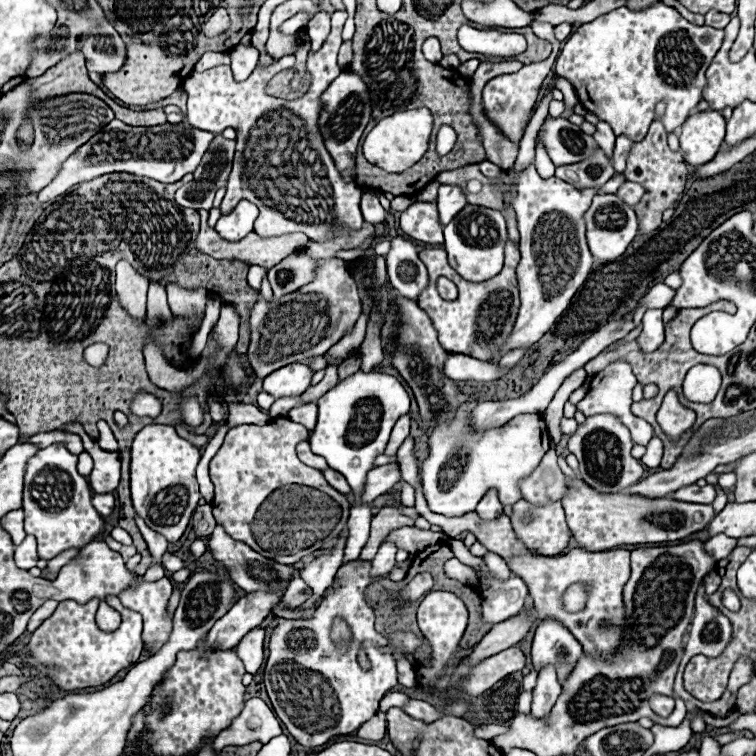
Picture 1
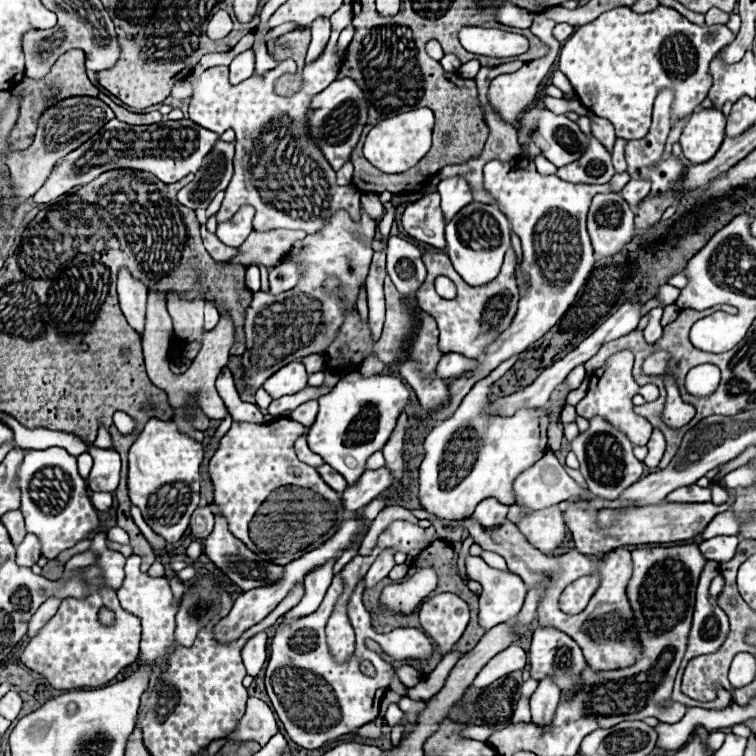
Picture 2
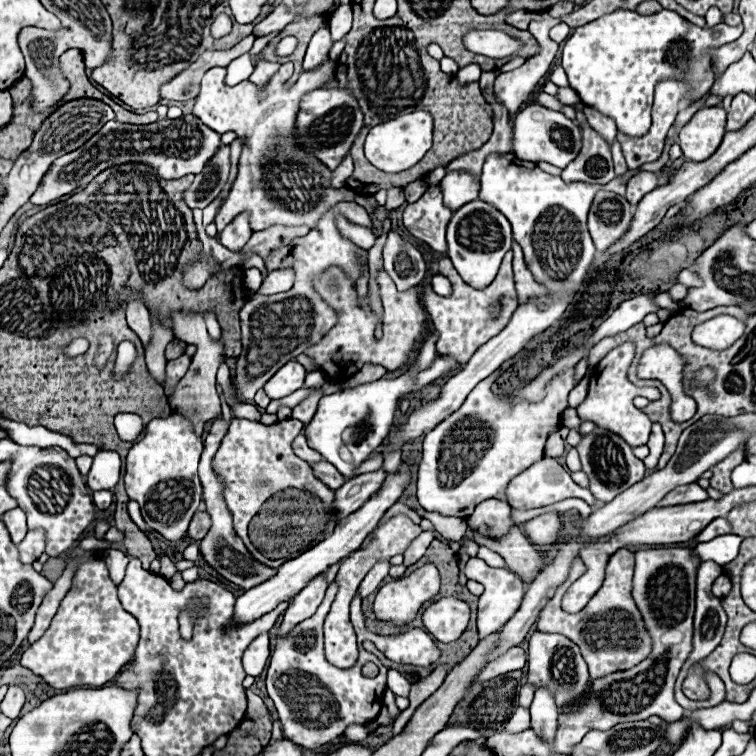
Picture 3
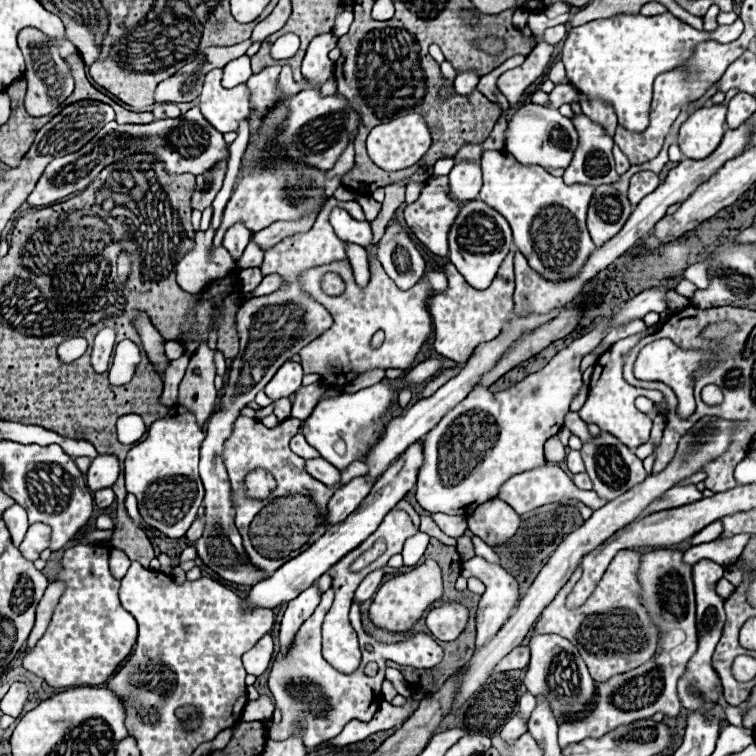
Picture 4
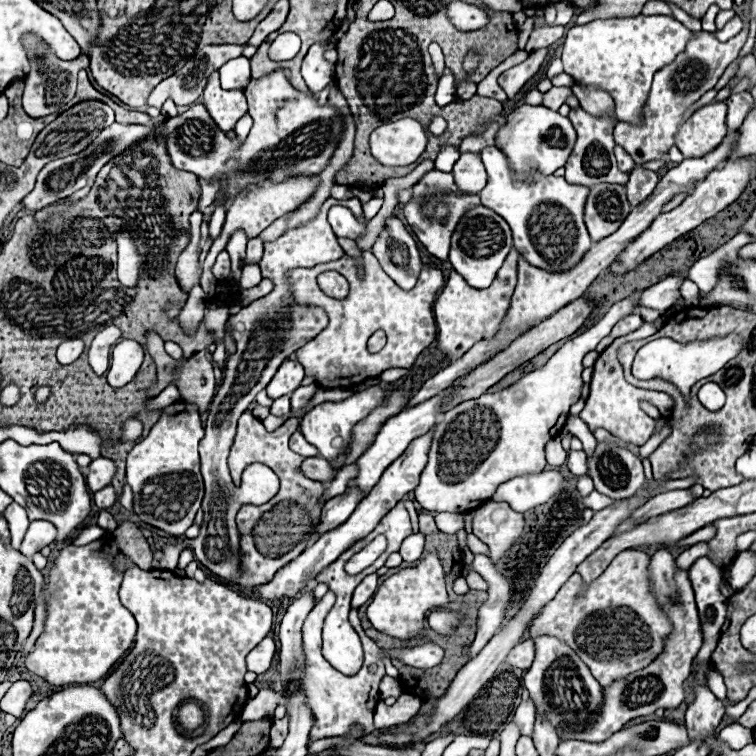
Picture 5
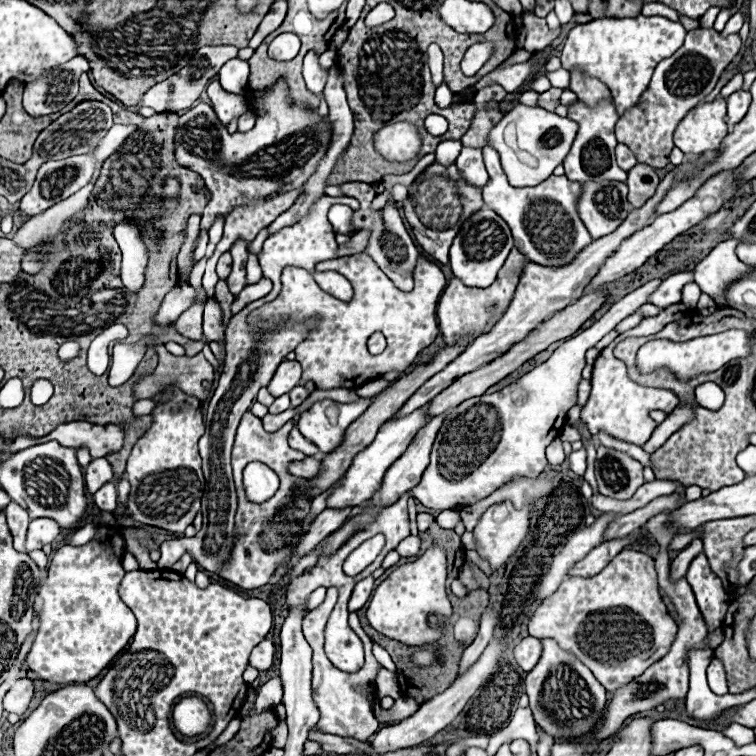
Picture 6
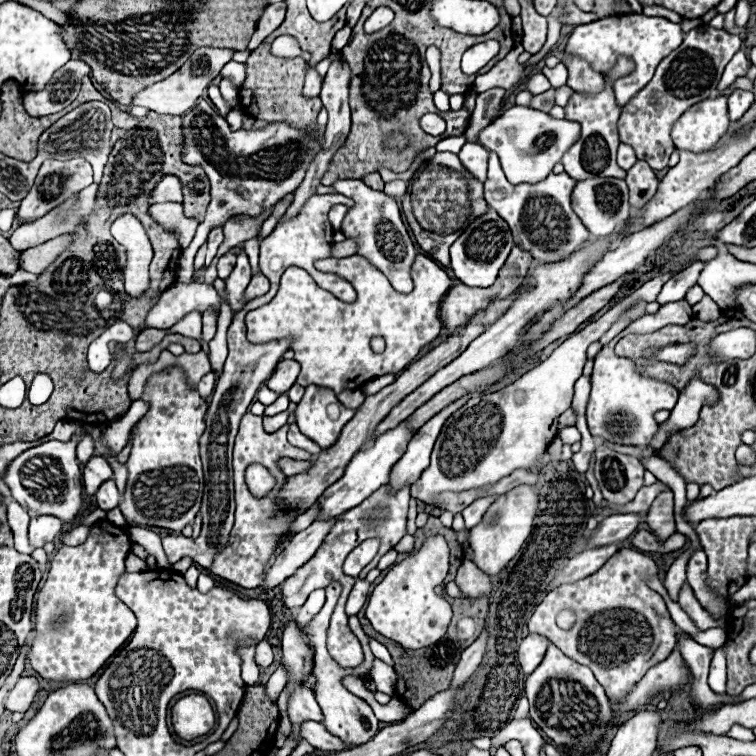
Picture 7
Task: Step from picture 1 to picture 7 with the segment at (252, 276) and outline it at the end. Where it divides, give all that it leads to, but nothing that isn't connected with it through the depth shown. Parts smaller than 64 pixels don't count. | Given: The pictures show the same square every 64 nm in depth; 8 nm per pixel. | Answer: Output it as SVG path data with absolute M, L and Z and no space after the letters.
M252 238L248 242L244 242L243 249L248 258L250 258L250 268L252 268L252 274L256 274L260 268L258 268L258 240Z

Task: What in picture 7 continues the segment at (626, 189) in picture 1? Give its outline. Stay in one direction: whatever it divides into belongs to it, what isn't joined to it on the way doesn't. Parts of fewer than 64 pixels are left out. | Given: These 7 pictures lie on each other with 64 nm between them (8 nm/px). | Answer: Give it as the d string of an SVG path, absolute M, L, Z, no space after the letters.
M638 160L638 162L628 170L626 184L628 184L628 188L630 188L630 204L632 204L634 208L642 208L648 200L654 198L660 180L656 178L654 170L652 170L644 160Z

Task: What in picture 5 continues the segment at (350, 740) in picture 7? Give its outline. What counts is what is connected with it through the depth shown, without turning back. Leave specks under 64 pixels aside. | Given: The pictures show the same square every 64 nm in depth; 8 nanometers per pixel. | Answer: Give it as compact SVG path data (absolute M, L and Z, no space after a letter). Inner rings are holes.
M326 592L324 598L316 604L316 608L308 614L304 626L302 626L302 650L304 650L304 656L306 656L306 664L304 664L304 676L300 680L300 686L302 686L302 692L306 696L306 704L308 708L312 710L314 714L314 724L312 724L312 730L310 730L310 738L308 742L316 742L320 738L332 738L332 736L342 736L350 730L352 724L360 724L364 726L368 732L374 730L372 726L372 714L374 714L374 708L380 700L380 694L378 694L378 686L380 686L380 680L384 678L384 662L382 658L378 656L378 652L368 652L368 648L376 648L374 640L368 638L362 630L361 621L358 616L357 609L351 609L349 613L349 622L354 630L360 634L362 638L362 648L364 648L364 666L360 668L358 674L354 676L344 676L342 672L334 670L322 656L320 652L320 646L322 646L322 624L324 624L324 618L326 618L326 610L332 608L336 596L334 592ZM370 664L376 664L378 670L374 674L368 672Z

